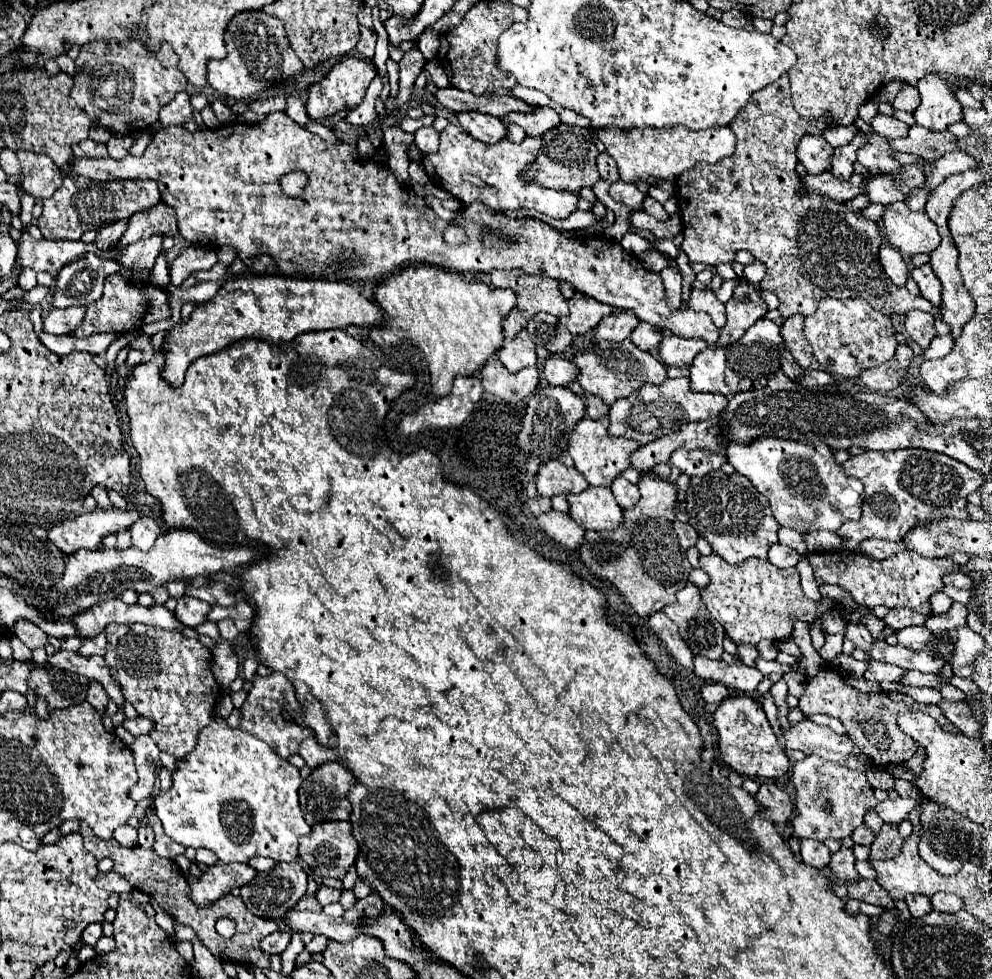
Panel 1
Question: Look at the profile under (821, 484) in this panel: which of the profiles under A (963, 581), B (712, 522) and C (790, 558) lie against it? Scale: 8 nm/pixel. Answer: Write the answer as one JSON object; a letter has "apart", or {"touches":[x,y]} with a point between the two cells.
{"A":"apart","B":{"touches":[760,493]},"C":"apart"}

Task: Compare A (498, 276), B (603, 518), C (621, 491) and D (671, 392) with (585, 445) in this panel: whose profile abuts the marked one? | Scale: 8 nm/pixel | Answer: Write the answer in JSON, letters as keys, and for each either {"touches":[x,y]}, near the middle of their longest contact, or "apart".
{"A":"apart","B":{"touches":[599,485]},"C":{"touches":[614,479]},"D":{"touches":[619,436]}}

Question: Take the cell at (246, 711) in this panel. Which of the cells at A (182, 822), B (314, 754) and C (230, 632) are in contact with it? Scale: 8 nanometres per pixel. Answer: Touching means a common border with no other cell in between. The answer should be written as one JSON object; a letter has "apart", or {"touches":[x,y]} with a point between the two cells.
{"A":{"touches":[263,741]},"B":{"touches":[303,741]},"C":"apart"}

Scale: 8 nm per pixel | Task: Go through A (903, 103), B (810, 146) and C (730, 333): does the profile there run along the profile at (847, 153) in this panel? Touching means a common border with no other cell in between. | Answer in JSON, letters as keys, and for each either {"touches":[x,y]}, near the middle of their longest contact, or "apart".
{"A":"apart","B":{"touches":[829,159]},"C":"apart"}

